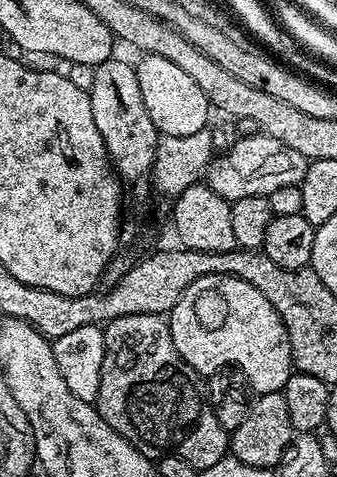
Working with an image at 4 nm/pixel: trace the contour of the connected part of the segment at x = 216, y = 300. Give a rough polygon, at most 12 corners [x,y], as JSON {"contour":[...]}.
{"contour":[[197,278],[173,306],[192,373],[234,366],[255,394],[293,373],[289,334],[257,286]]}

